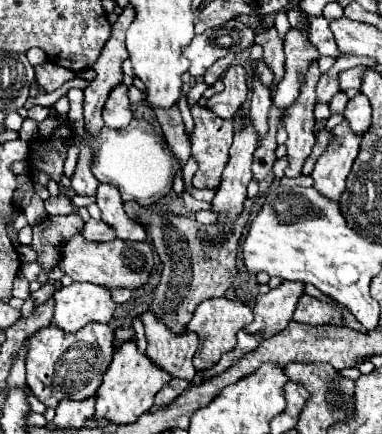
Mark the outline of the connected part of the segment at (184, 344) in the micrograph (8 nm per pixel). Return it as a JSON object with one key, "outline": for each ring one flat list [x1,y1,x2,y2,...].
{"outline":[[146,310,142,314,142,324,148,340,148,358,172,376,192,380,196,374,196,368,192,366,192,356,198,350,198,334,190,330,184,330,182,334,172,334,172,330,152,310]]}

